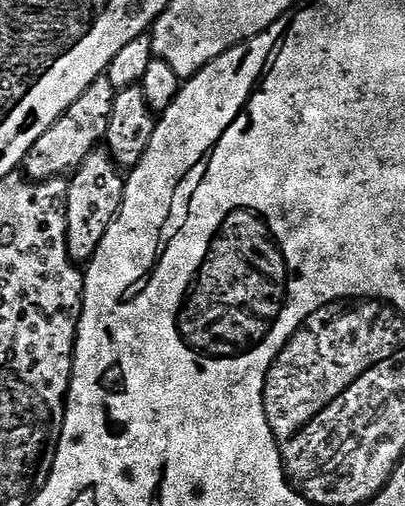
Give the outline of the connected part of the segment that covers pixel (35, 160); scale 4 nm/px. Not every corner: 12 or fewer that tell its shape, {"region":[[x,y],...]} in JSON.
{"region":[[105,73],[33,141],[32,181],[70,176],[106,140]]}

